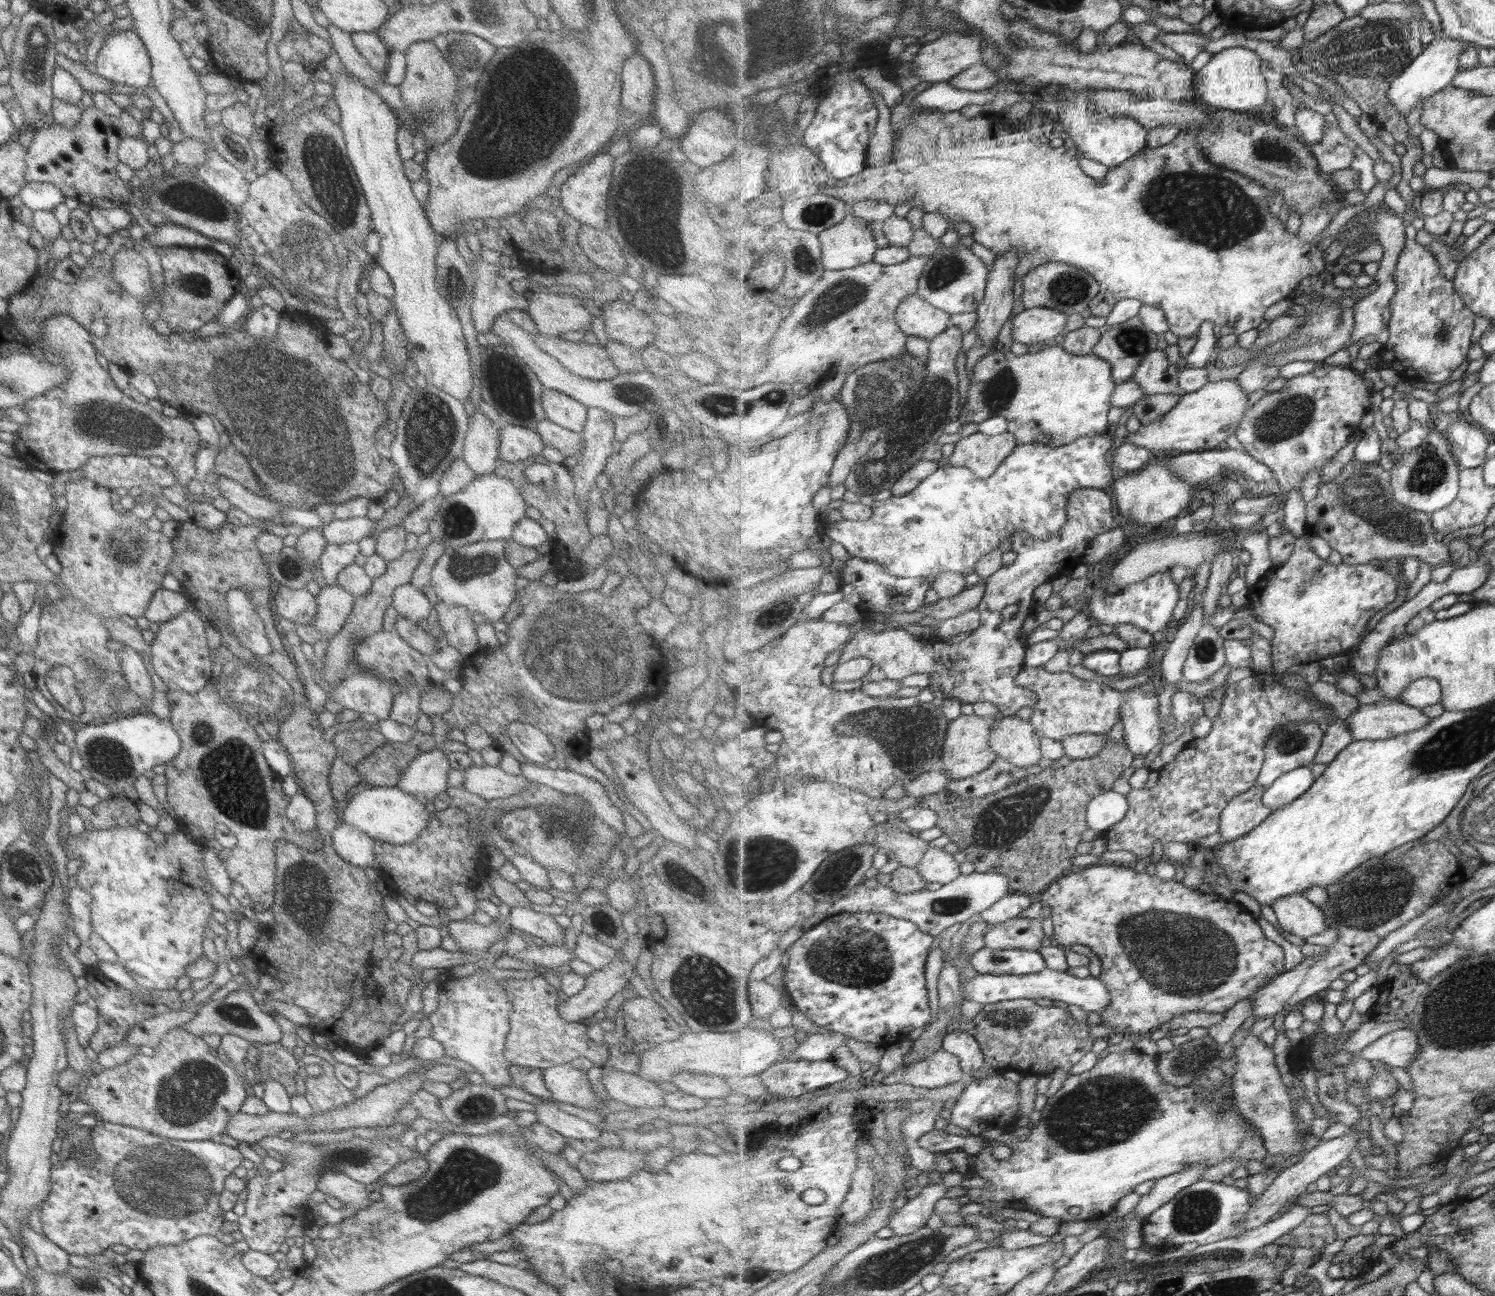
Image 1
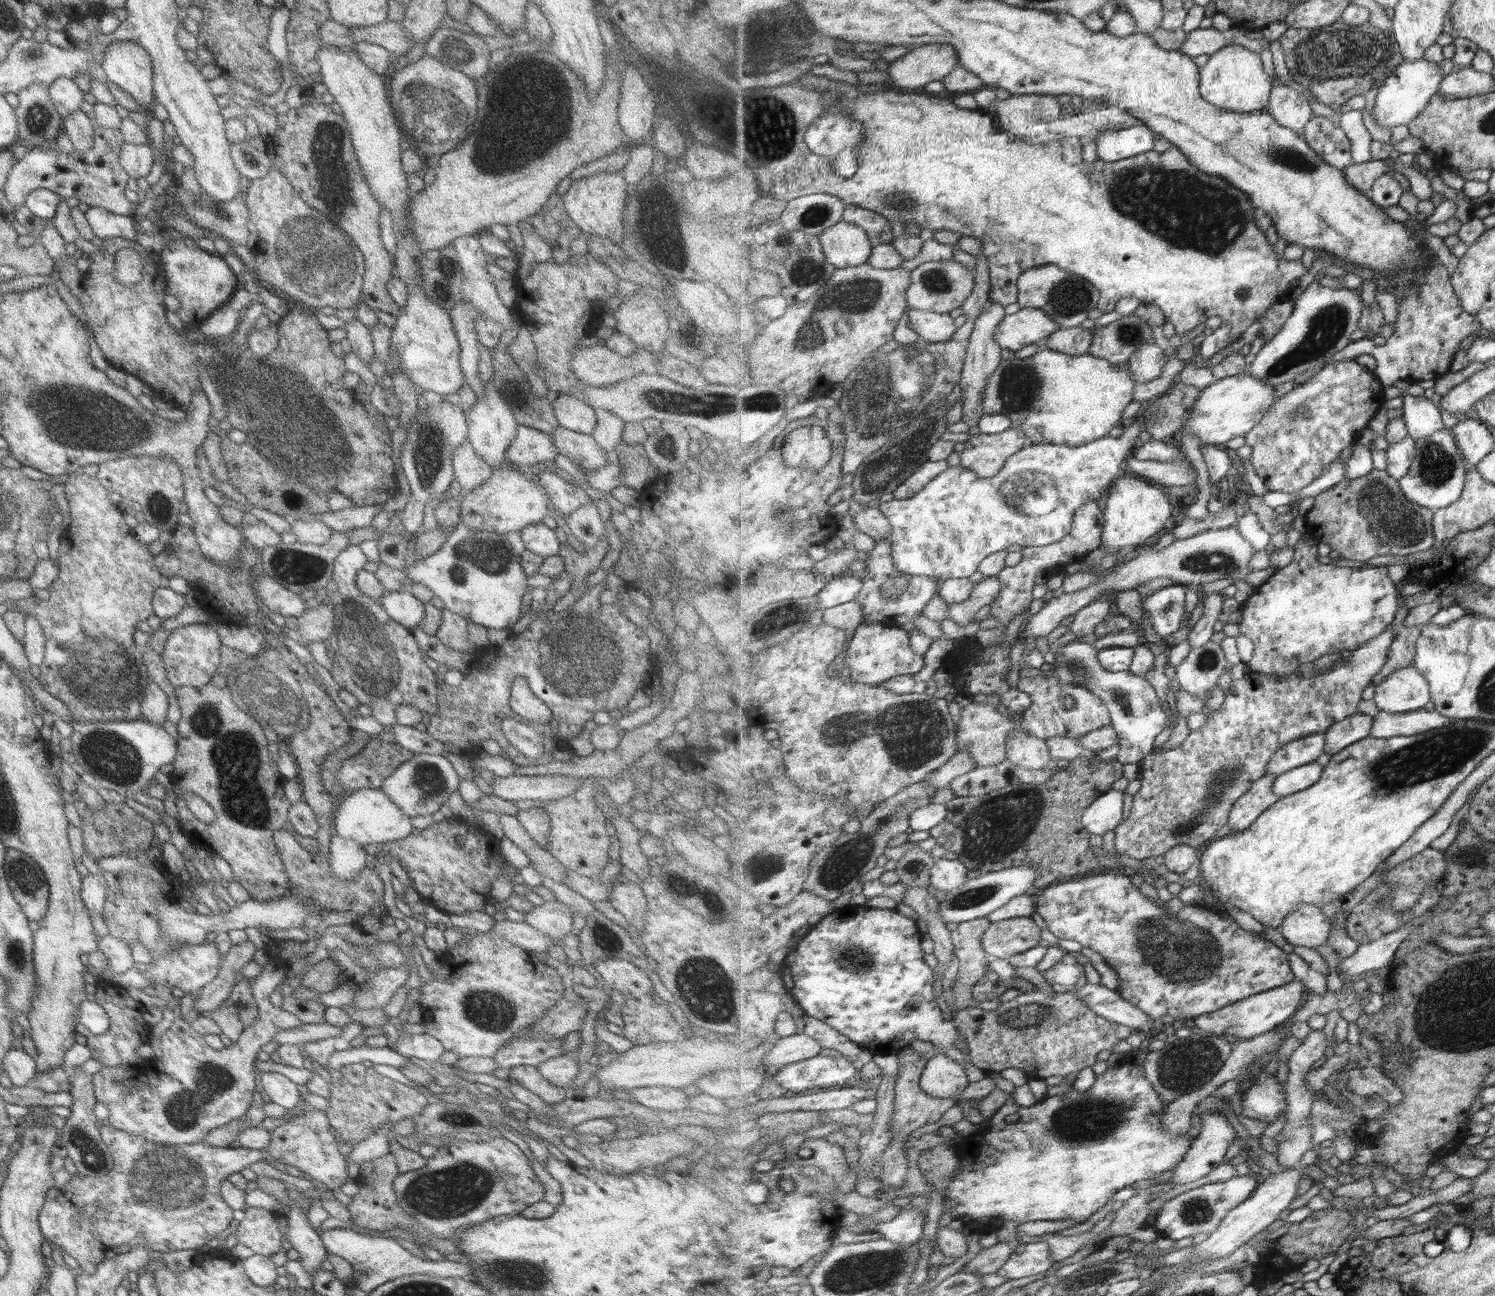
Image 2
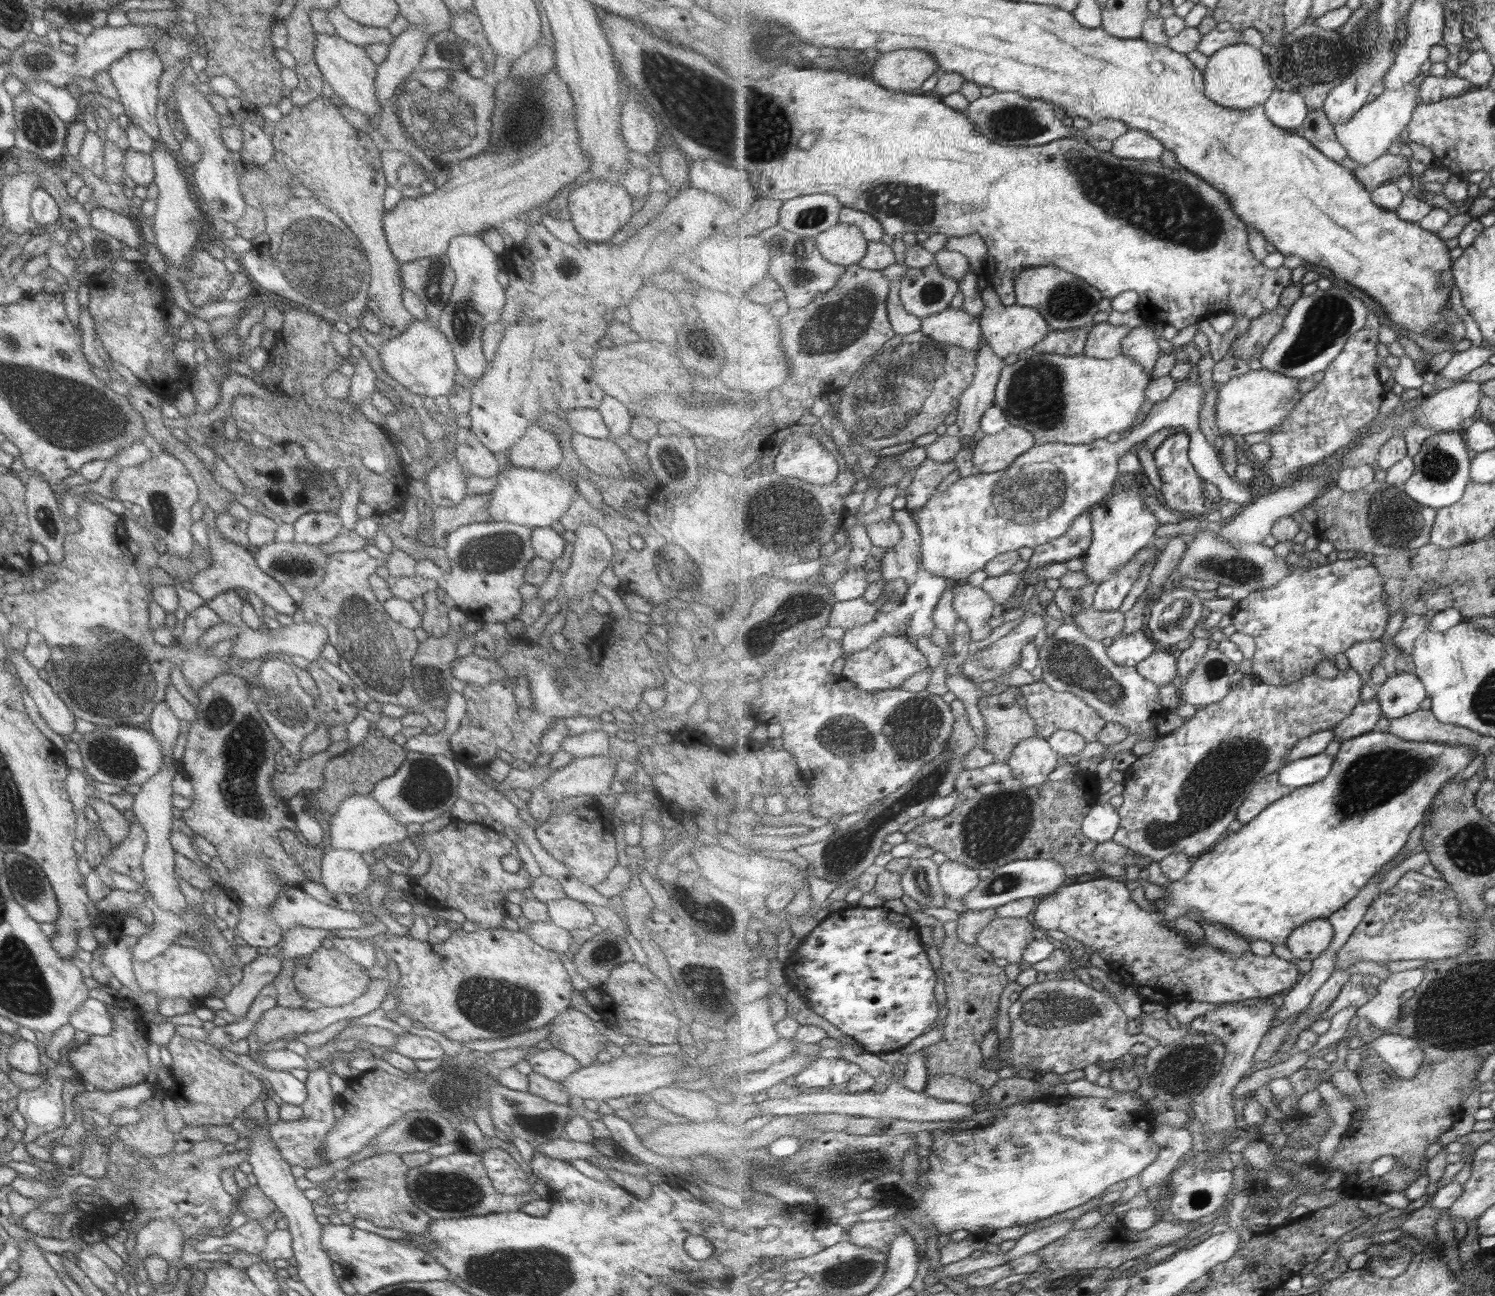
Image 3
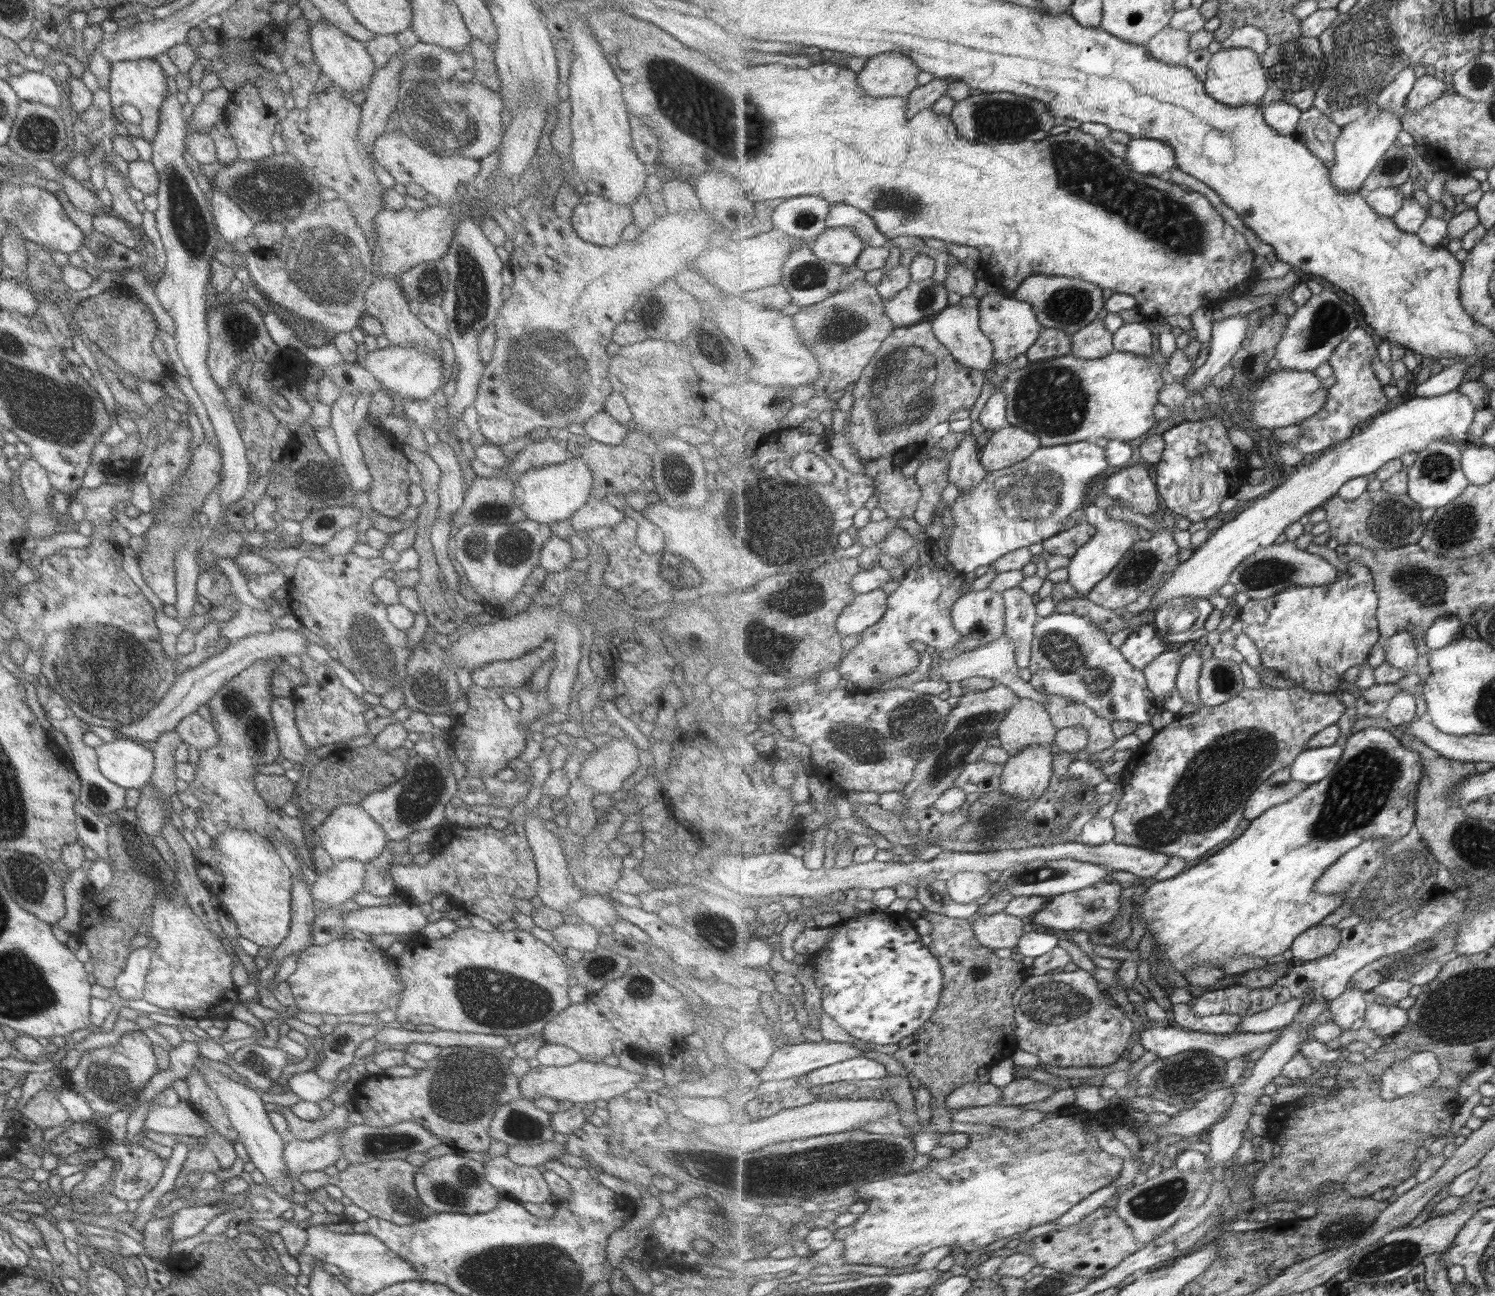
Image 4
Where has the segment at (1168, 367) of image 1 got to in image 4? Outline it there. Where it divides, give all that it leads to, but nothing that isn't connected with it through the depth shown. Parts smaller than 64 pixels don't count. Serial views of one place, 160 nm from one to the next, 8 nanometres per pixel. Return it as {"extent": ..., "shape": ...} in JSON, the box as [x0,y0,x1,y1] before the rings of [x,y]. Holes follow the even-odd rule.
{"extent":[1114,321,1157,357],"shape":[[[1145,321],[1123,323],[1114,332],[1115,351],[1149,357],[1155,350],[1153,346],[1155,342],[1157,342],[1157,336]]]}

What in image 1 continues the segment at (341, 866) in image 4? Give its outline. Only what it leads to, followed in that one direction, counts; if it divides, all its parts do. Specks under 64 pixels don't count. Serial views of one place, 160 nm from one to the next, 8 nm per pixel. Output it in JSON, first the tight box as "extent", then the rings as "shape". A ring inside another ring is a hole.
{"extent":[330,822,374,870],"shape":[[[338,822],[330,835],[333,851],[341,861],[363,870],[374,862],[374,840],[366,834],[358,832],[356,828],[350,828],[344,822]]]}

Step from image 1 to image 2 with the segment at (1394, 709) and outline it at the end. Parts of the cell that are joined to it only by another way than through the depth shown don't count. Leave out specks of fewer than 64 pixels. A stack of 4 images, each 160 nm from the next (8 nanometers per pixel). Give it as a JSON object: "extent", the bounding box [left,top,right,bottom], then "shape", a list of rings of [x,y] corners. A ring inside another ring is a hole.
{"extent":[1372,709,1452,738],"shape":[[[1417,709],[1411,712],[1393,714],[1380,710],[1375,716],[1372,734],[1375,738],[1416,736],[1439,728],[1445,728],[1452,719],[1440,712]]]}

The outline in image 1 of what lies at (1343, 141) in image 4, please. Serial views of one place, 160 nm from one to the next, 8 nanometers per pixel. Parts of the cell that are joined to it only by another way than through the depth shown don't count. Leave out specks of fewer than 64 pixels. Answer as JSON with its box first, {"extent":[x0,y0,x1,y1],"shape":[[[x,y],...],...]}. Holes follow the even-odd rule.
{"extent":[1388,36,1479,116],"shape":[[[1441,36],[1440,38],[1435,37],[1434,40],[1431,42],[1431,44],[1429,44],[1429,46],[1427,46],[1427,48],[1425,48],[1424,52],[1421,53],[1415,60],[1413,60],[1412,64],[1409,65],[1404,70],[1404,72],[1400,74],[1399,77],[1392,80],[1392,86],[1388,90],[1388,97],[1391,99],[1391,102],[1395,105],[1396,110],[1399,111],[1399,114],[1401,116],[1407,116],[1407,114],[1409,114],[1409,112],[1411,112],[1411,110],[1413,110],[1413,108],[1415,108],[1415,106],[1417,106],[1417,104],[1420,104],[1424,99],[1431,98],[1432,96],[1435,96],[1435,94],[1437,94],[1438,92],[1441,92],[1444,88],[1451,86],[1453,79],[1455,78],[1455,75],[1459,71],[1462,70],[1459,57],[1461,56],[1461,53],[1465,52],[1465,50],[1467,50],[1467,48],[1469,48],[1469,46],[1475,46],[1475,48],[1479,48],[1479,47],[1477,47],[1477,45],[1471,45],[1471,43],[1461,43],[1461,41],[1457,41],[1451,37],[1447,37],[1447,36]]]}

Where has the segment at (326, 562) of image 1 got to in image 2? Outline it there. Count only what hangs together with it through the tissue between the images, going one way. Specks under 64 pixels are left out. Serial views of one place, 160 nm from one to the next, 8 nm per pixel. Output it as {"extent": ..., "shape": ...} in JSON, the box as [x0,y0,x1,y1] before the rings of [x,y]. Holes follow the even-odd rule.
{"extent":[322,545,438,717],"shape":[[[348,545],[338,551],[332,564],[331,580],[324,586],[322,603],[330,604],[333,613],[333,628],[326,638],[333,664],[343,670],[344,678],[366,694],[375,694],[394,706],[412,706],[431,717],[438,709],[434,672],[423,663],[421,651],[409,630],[391,620],[380,603],[357,588],[357,571],[367,561],[358,546]]]}

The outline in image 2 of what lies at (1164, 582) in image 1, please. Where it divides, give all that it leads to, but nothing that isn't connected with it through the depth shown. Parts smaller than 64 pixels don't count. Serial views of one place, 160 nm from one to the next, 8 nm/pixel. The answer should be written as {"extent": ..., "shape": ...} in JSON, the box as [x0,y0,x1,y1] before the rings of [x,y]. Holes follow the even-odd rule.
{"extent":[1143,584,1185,637],"shape":[[[1174,584],[1155,590],[1149,597],[1143,598],[1143,612],[1148,611],[1152,628],[1160,637],[1175,634],[1185,622],[1185,594],[1185,585]]]}

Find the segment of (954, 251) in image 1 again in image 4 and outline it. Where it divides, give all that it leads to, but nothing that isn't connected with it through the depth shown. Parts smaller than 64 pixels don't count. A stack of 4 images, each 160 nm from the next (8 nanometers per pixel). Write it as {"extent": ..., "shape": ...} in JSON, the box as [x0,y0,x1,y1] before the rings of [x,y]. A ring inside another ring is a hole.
{"extent":[884,278,949,327],"shape":[[[931,278],[921,282],[911,281],[911,284],[899,292],[895,299],[886,300],[884,311],[896,327],[916,325],[925,320],[927,316],[937,316],[949,307],[948,292],[945,285],[941,285]]]}

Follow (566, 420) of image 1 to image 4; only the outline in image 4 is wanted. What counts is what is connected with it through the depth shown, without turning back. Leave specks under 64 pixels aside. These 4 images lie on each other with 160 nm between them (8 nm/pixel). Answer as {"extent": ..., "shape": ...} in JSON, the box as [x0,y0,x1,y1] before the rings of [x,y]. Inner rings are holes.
{"extent":[581,412,627,446],"shape":[[[605,412],[593,415],[593,417],[587,419],[581,426],[585,432],[584,439],[590,439],[608,446],[621,445],[621,441],[627,435],[626,426],[617,424]]]}

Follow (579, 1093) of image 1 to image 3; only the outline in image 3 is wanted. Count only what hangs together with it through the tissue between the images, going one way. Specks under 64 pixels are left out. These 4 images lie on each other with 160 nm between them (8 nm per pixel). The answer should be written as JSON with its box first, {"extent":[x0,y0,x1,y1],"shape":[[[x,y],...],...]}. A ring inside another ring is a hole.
{"extent":[526,1046,580,1083],"shape":[[[551,1046],[540,1049],[527,1058],[526,1061],[529,1063],[532,1072],[558,1083],[580,1067],[572,1056]]]}

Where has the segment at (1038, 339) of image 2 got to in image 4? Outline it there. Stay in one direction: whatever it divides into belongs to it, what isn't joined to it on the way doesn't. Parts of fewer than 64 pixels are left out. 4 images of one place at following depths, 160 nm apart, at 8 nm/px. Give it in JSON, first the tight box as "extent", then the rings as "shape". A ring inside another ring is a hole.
{"extent":[980,288,1044,364],"shape":[[[985,288],[980,304],[980,329],[992,339],[996,362],[1007,364],[1032,348],[1044,326],[1038,321],[1036,310],[1031,303],[1021,302],[1020,299],[1005,295],[1001,290]]]}

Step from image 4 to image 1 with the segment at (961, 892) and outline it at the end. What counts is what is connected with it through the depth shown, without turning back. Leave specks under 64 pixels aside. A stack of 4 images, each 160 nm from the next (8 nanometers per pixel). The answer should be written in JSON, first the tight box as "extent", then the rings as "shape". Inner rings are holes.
{"extent":[917,847,961,886],"shape":[[[928,847],[917,870],[927,883],[939,883],[942,886],[950,884],[961,876],[959,862],[953,855],[944,852],[943,848]]]}

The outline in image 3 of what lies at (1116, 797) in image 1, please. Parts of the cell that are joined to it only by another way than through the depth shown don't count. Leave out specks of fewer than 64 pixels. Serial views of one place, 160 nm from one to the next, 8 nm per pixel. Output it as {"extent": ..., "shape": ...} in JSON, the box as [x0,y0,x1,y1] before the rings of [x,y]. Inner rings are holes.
{"extent":[1082,802,1121,842],"shape":[[[1108,802],[1097,803],[1085,817],[1082,830],[1087,837],[1095,842],[1107,842],[1111,841],[1119,830],[1120,822],[1121,817],[1118,809]]]}

